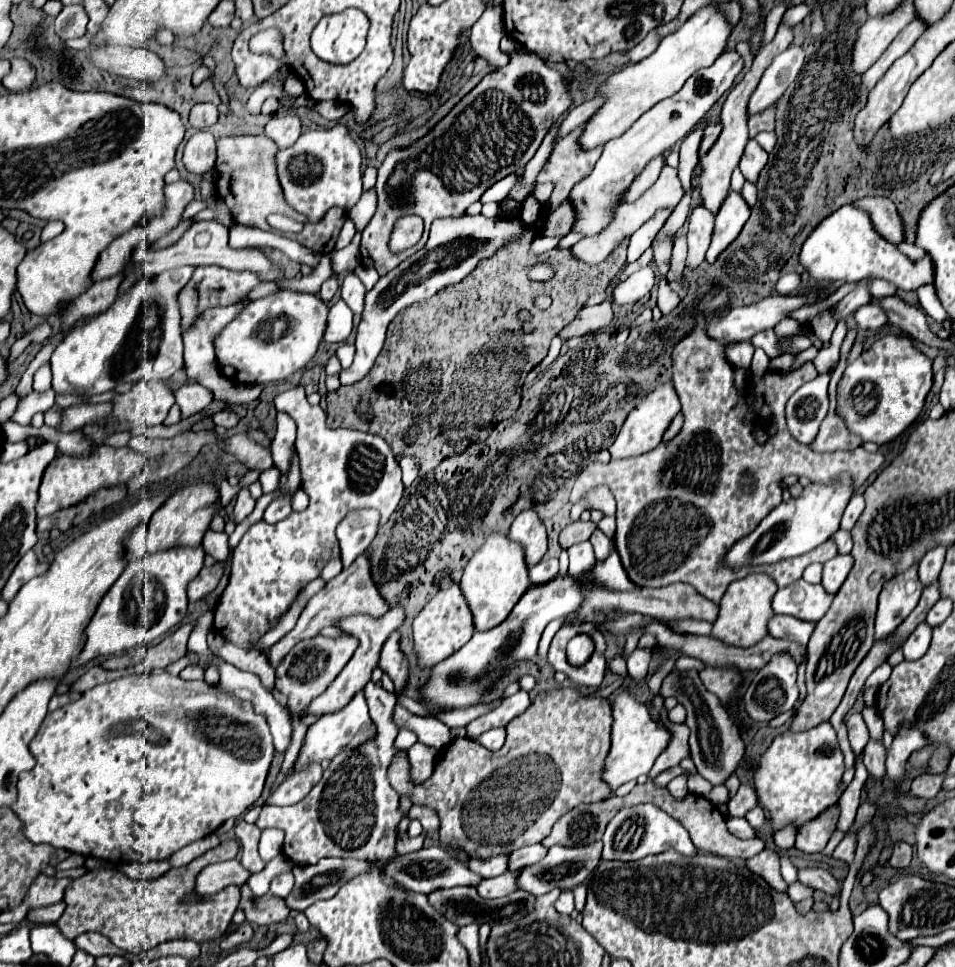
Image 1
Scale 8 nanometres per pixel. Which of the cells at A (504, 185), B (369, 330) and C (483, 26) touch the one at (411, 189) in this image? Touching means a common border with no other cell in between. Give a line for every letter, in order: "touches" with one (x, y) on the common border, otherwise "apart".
A: touches (496, 182)
B: touches (426, 241)
C: touches (502, 65)

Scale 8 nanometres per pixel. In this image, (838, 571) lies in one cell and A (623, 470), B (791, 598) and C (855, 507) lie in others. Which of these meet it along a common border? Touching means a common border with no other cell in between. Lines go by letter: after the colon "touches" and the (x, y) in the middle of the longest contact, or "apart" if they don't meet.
A: touches (830, 558)
B: touches (826, 589)
C: apart

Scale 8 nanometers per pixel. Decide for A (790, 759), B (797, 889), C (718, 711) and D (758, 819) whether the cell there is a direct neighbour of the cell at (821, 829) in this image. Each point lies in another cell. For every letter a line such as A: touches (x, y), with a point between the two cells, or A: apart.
A: touches (817, 814)
B: apart
C: apart
D: apart

